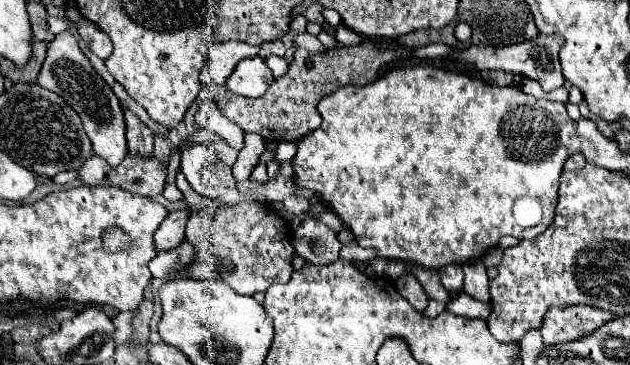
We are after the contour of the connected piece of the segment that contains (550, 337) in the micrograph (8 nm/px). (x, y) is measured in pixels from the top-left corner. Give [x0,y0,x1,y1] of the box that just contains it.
[540,305,614,345]

